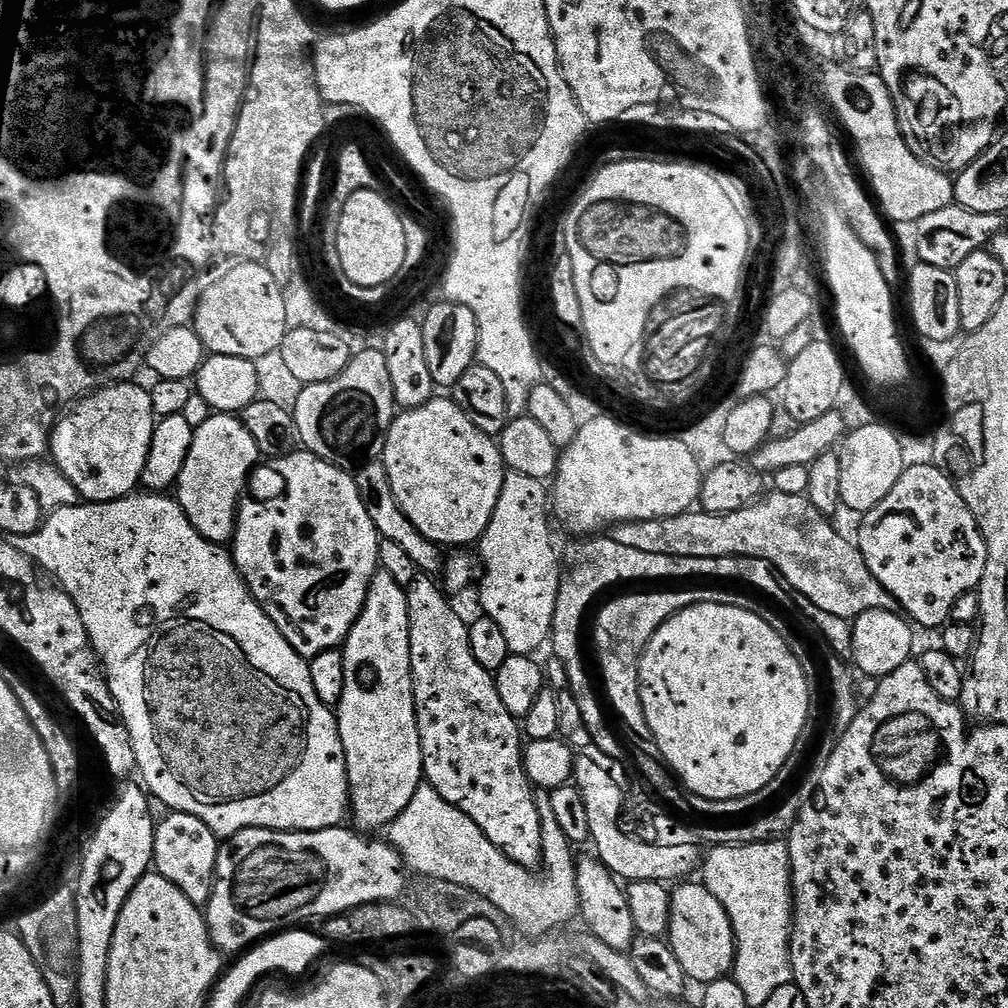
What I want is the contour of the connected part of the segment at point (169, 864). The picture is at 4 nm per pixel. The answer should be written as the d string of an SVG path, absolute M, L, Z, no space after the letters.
M169 811L155 825L153 861L155 871L162 878L174 882L186 898L197 906L207 905L212 897L212 888L216 884L216 859L220 853L220 844L216 837L196 816L185 812Z

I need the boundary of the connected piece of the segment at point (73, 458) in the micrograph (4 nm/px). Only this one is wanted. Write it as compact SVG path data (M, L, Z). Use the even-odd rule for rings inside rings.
M136 382L110 384L99 388L91 396L83 397L69 416L61 415L52 430L50 460L73 483L80 498L94 504L105 504L131 496L141 487L140 479L150 454L150 442L154 438L156 421L152 394L147 387L139 388Z

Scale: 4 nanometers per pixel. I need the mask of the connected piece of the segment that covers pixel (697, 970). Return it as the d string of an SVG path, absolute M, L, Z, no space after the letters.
M700 882L677 883L670 893L666 943L672 947L674 958L682 962L682 970L689 981L697 980L697 985L703 986L727 977L736 963L736 939L722 902Z

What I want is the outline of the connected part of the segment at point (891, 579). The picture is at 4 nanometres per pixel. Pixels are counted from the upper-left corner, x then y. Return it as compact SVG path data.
M930 463L926 466L910 466L905 468L904 473L898 478L898 482L894 482L894 490L890 490L890 494L886 494L886 498L882 498L882 502L878 502L878 506L874 506L868 512L863 513L861 520L864 521L860 524L858 547L862 558L866 558L866 566L870 566L870 574L874 574L874 578L878 578L878 582L882 582L884 589L900 603L901 609L917 625L920 623L924 628L940 630L952 620L954 602L958 602L958 598L962 598L962 594L975 592L979 586L982 570L986 570L986 546L982 542L982 534L978 530L978 522L974 522L974 514L970 514L966 502L962 502L962 494L958 494L956 485L952 483L951 476L948 475L943 467L936 467L935 463Z

